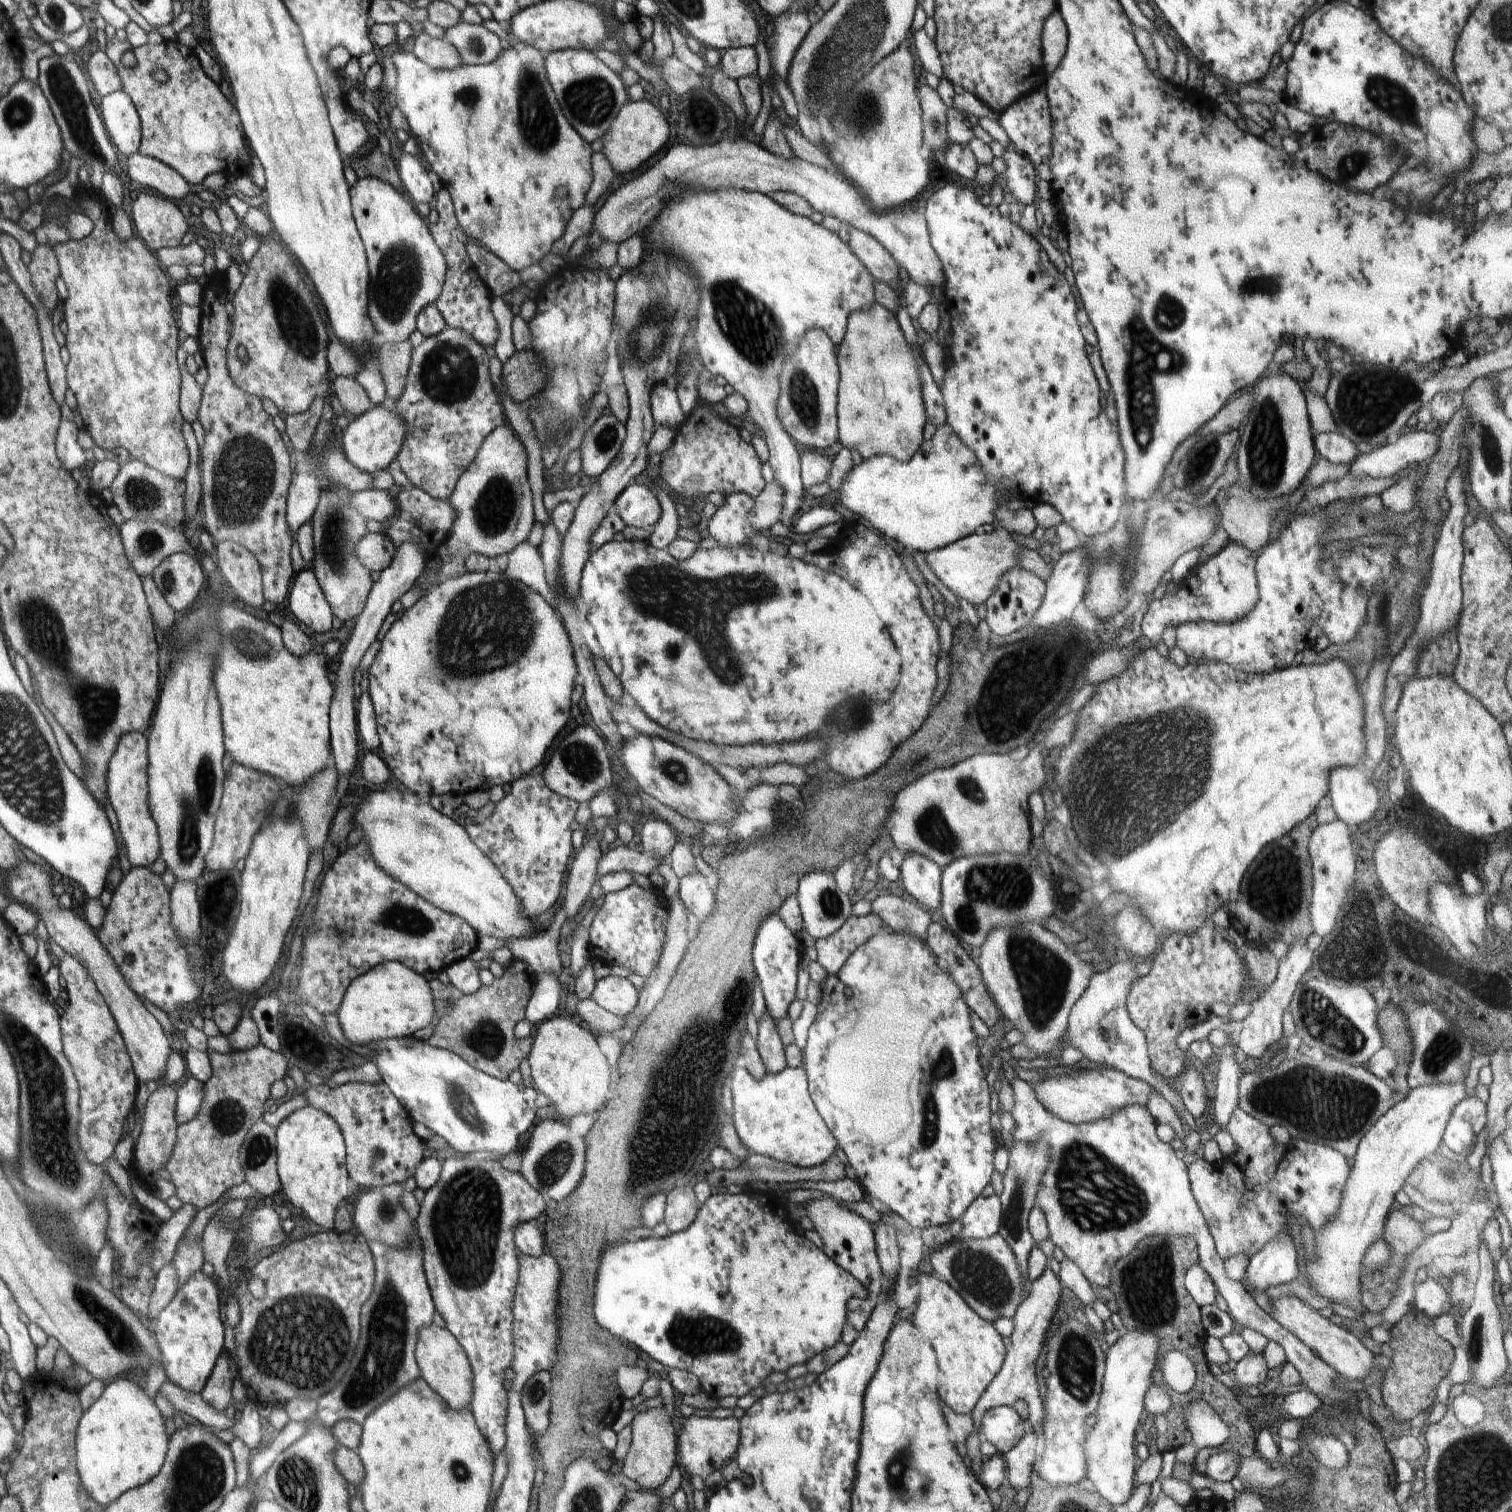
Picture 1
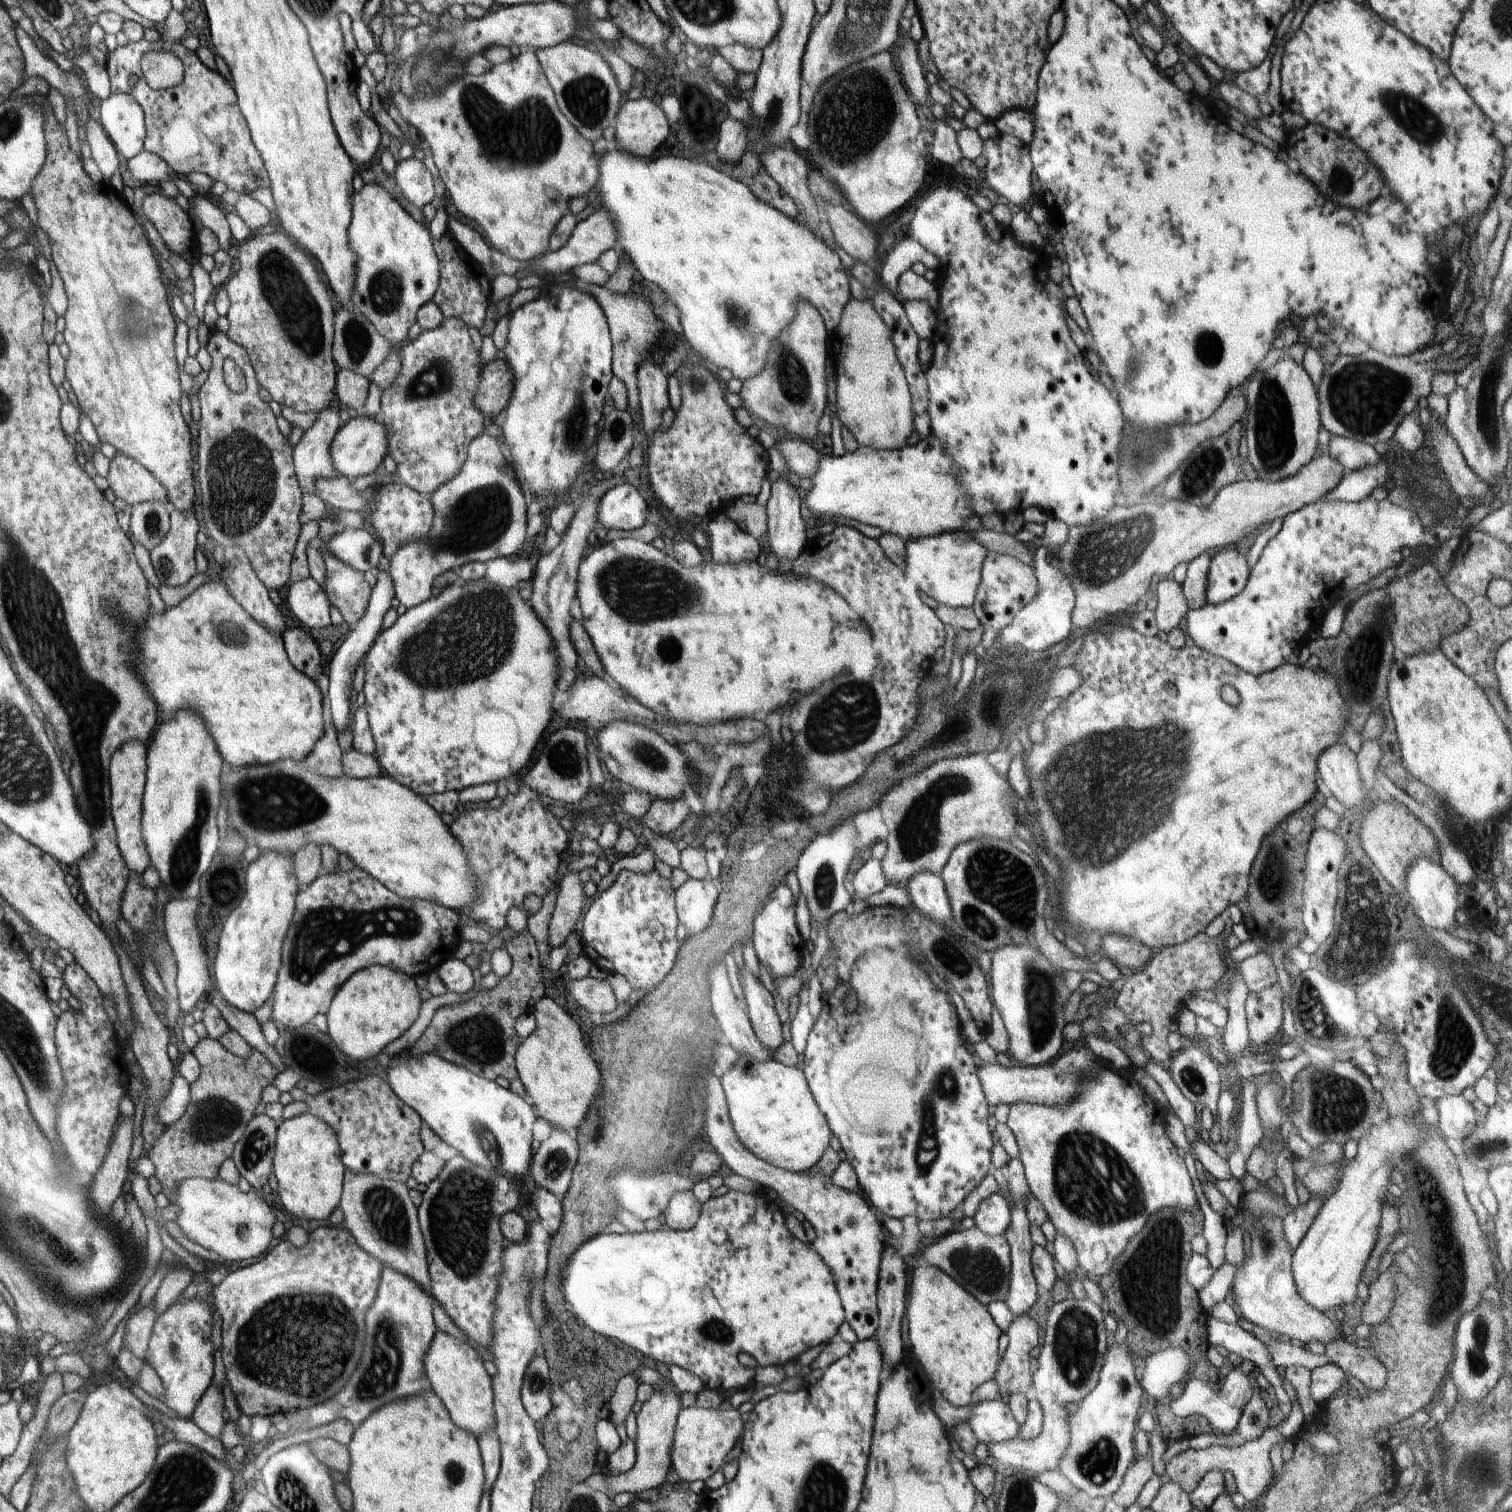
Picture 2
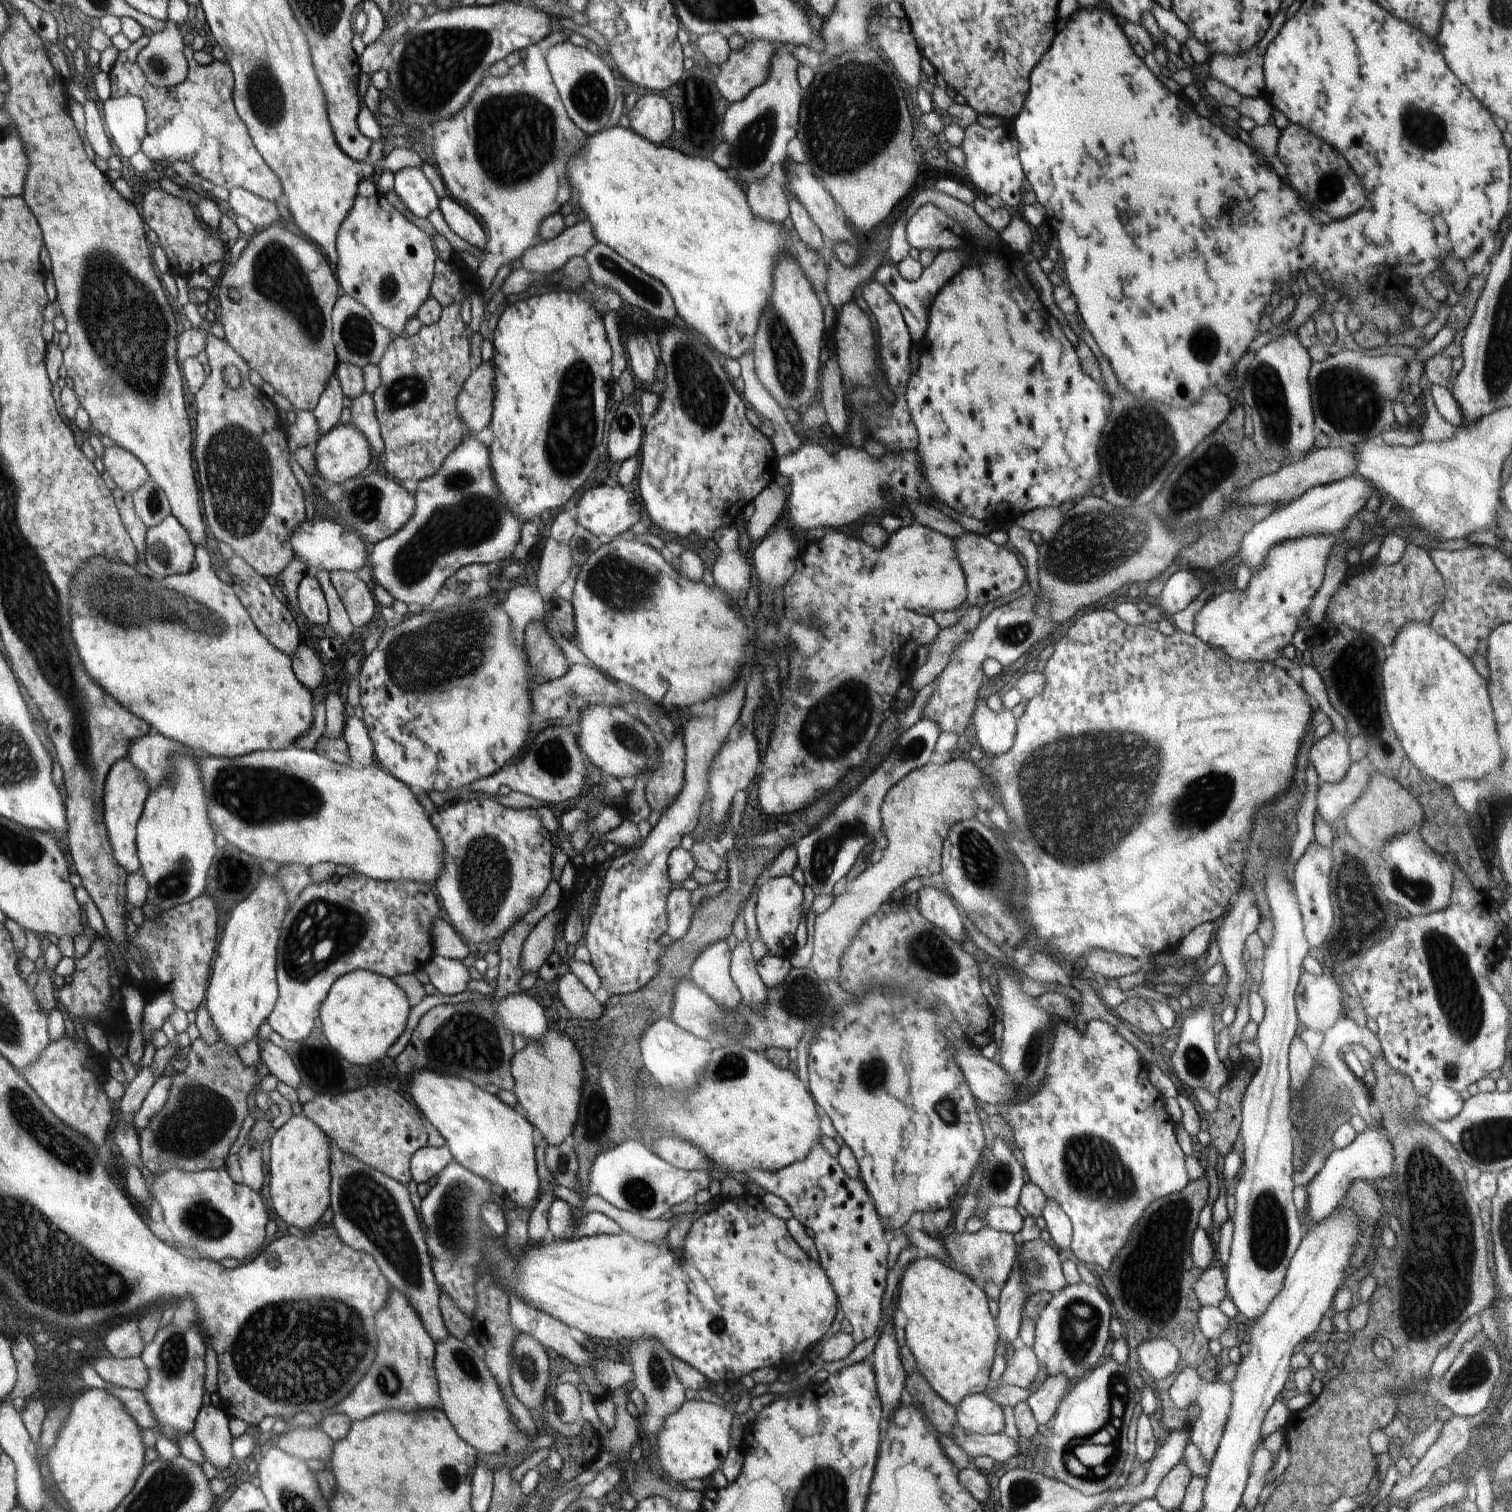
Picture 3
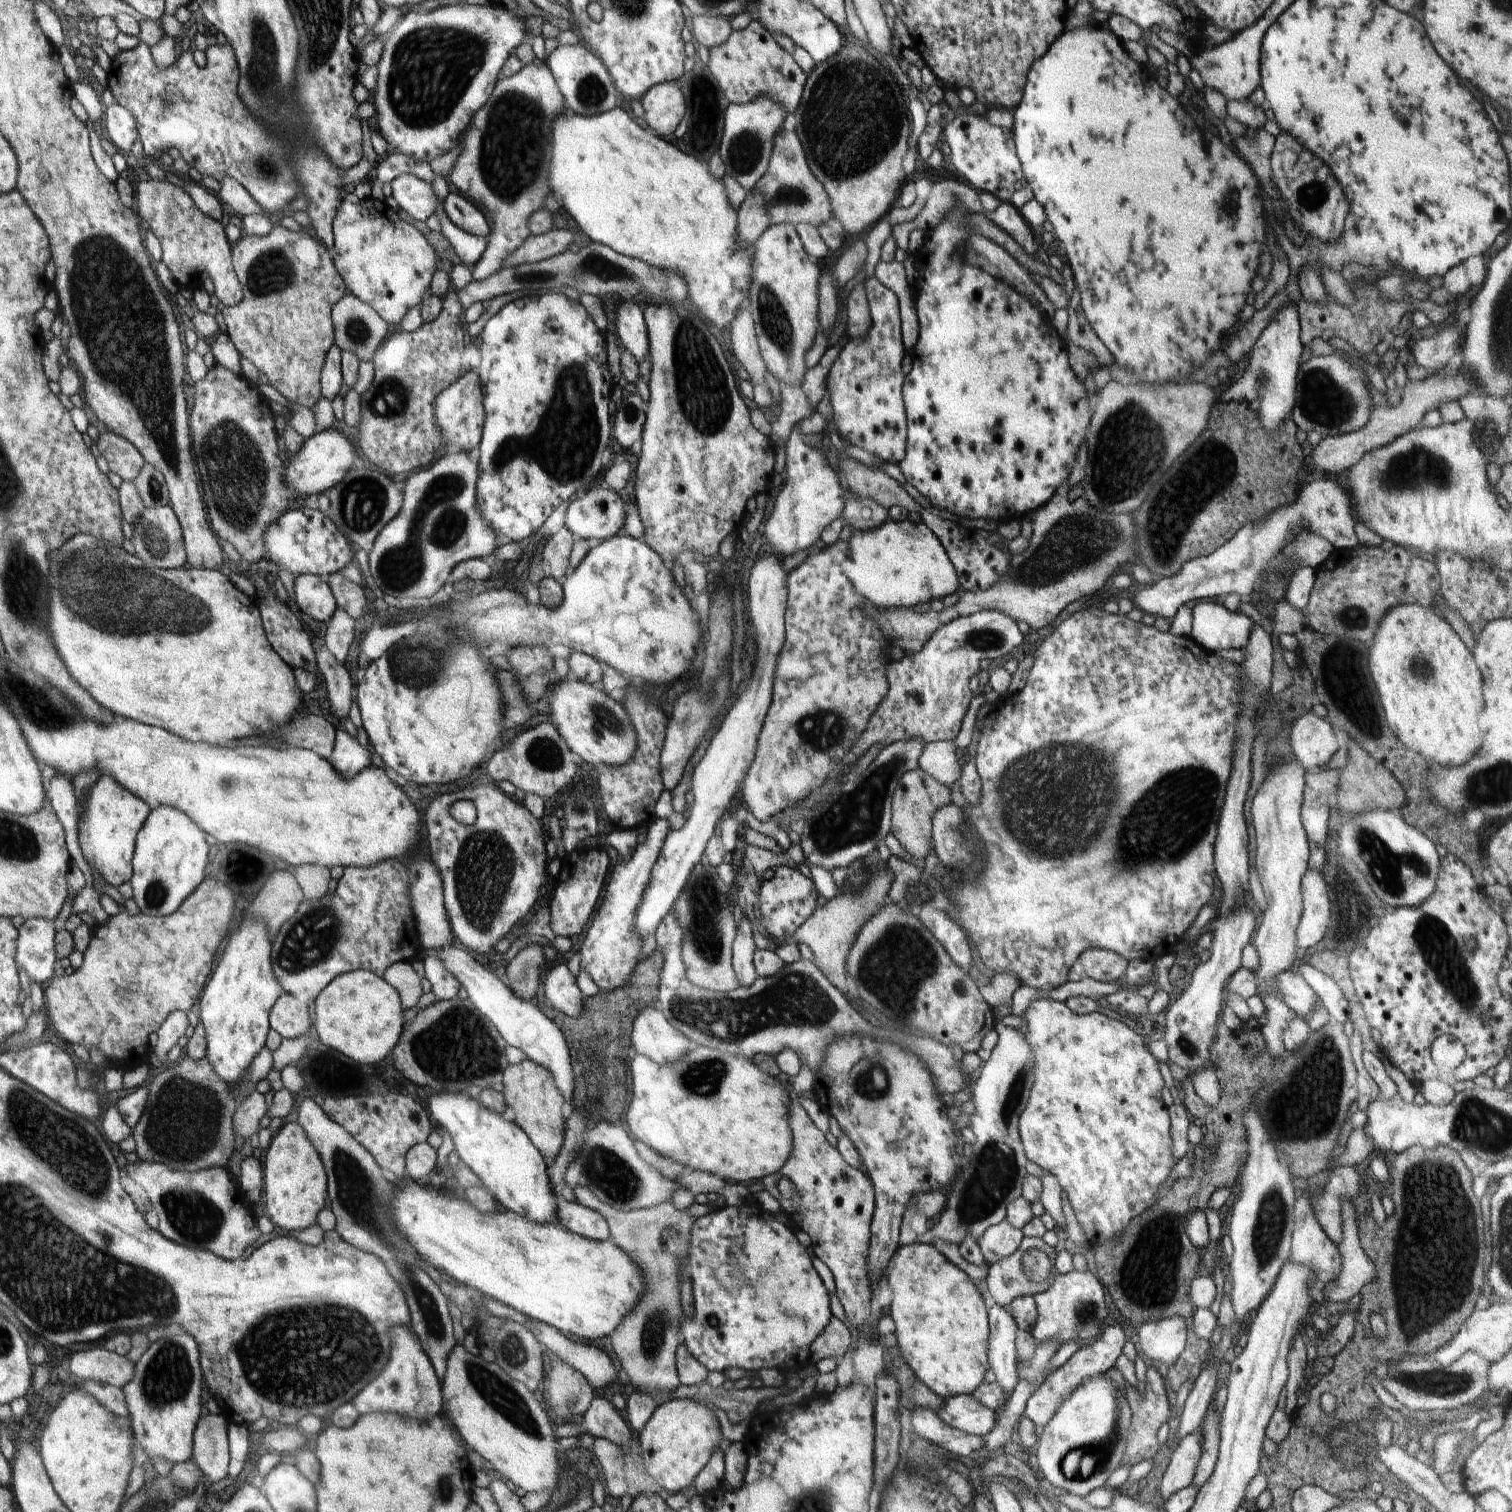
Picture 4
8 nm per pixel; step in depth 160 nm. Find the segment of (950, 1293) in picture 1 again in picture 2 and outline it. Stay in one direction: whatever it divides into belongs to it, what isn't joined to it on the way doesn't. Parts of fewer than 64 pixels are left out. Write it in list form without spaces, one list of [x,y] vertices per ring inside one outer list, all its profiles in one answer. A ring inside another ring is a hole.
[[[929,1266],[915,1267],[910,1268],[908,1285],[907,1285],[907,1301],[906,1301],[906,1314],[909,1322],[909,1338],[911,1344],[911,1350],[914,1355],[918,1357],[922,1368],[925,1370],[927,1375],[928,1385],[931,1389],[936,1389],[940,1394],[948,1399],[948,1402],[951,1402],[954,1406],[965,1407],[969,1404],[972,1398],[972,1393],[982,1384],[992,1381],[997,1369],[998,1358],[1000,1354],[998,1353],[998,1339],[1003,1333],[996,1323],[992,1320],[990,1313],[988,1312],[987,1307],[983,1304],[980,1304],[967,1290],[964,1290],[964,1287],[961,1284],[958,1284],[953,1278],[950,1278],[945,1272],[942,1272],[939,1268]]]

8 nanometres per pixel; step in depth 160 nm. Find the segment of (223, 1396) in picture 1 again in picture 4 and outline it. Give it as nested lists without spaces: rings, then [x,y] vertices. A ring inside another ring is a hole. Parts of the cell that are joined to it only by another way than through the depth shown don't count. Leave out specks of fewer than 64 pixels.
[[[204,1414],[195,1426],[193,1459],[198,1469],[218,1483],[229,1470],[228,1422],[223,1415]]]

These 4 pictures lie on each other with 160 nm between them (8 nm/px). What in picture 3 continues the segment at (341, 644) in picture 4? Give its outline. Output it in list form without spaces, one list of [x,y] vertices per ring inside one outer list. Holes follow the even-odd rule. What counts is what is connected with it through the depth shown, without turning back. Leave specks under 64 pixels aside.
[[[318,569],[312,574],[319,580],[320,588],[325,596],[329,610],[329,625],[338,634],[338,639],[341,642],[348,640],[354,626],[349,619],[340,597],[332,586],[329,572],[324,569]]]

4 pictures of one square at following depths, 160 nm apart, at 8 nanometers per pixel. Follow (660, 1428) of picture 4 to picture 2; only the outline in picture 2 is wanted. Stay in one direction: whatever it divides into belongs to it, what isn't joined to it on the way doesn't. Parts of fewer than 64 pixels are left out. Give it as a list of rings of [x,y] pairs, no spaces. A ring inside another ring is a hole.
[[[696,1405],[682,1408],[677,1416],[671,1448],[671,1466],[687,1484],[694,1480],[708,1480],[726,1462],[728,1452],[736,1446],[743,1431],[740,1413],[732,1408],[703,1409]]]

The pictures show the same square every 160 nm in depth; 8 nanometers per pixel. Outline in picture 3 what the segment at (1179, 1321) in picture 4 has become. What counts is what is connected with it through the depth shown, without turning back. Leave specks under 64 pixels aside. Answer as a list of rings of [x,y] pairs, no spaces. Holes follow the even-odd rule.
[[[1166,1338],[1144,1340],[1136,1349],[1136,1359],[1156,1381],[1170,1377],[1178,1368],[1180,1352]]]

